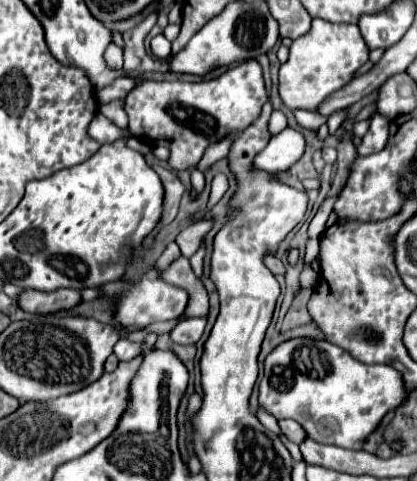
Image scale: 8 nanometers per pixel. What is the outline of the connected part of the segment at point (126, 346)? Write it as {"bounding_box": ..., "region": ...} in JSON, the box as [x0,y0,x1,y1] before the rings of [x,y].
{"bounding_box":[115,339,141,361],"region":[[[119,339],[117,345],[115,345],[115,355],[119,357],[119,361],[127,361],[127,359],[133,359],[135,355],[139,355],[139,347],[141,343],[131,343],[129,339]]]}

